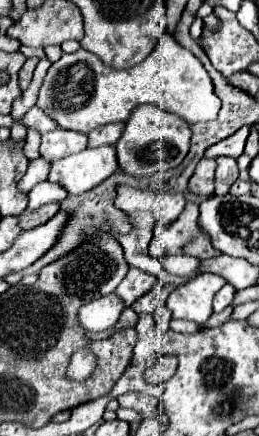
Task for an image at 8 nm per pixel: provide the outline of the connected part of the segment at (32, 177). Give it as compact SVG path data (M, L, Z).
M40 157L29 163L24 177L19 181L18 188L21 192L28 192L39 182L47 180L50 171L50 163Z

